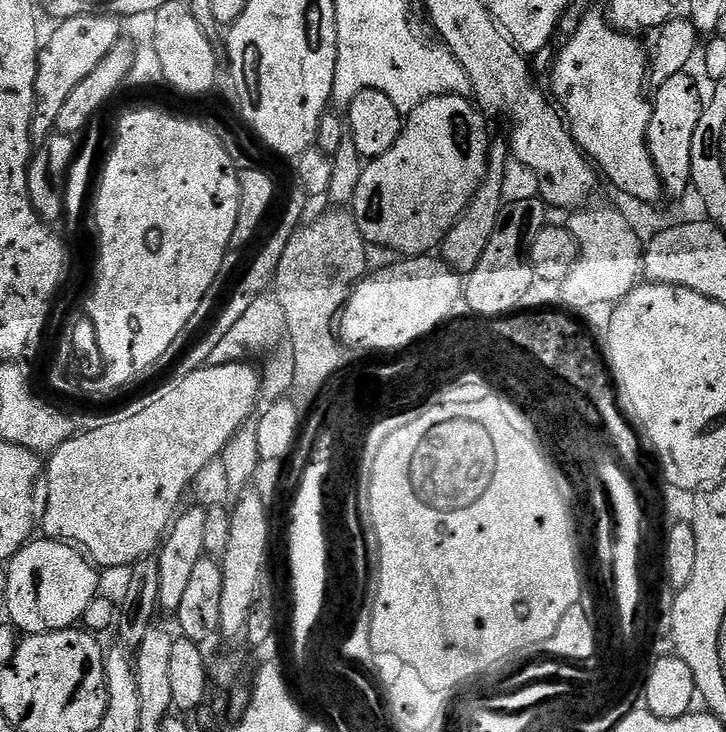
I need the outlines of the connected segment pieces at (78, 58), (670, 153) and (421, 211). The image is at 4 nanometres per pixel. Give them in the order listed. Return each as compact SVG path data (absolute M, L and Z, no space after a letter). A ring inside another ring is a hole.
M79 16L61 21L41 47L35 70L35 108L31 120L33 147L40 147L55 129L58 113L70 93L88 77L102 60L120 42L121 21L113 16Z
M687 71L680 72L676 77L667 79L658 89L655 89L654 99L651 101L652 117L648 126L648 150L660 180L664 183L664 191L670 197L684 196L693 187L692 183L692 147L694 146L694 130L698 130L700 116L704 113L704 104L700 100L700 92L694 81L688 77Z
M435 96L426 102L422 102L422 106L418 106L412 112L407 113L404 129L400 132L398 142L394 142L394 146L390 146L390 150L386 150L386 154L382 154L377 160L371 161L365 167L362 178L358 182L358 190L350 205L350 213L356 220L357 228L369 245L377 244L380 248L389 248L392 252L400 252L396 254L401 257L411 258L431 253L443 241L444 235L452 229L456 219L464 213L470 198L474 198L478 186L484 181L484 176L488 173L489 145L486 140L484 144L484 123L486 123L485 117L477 111L473 101L462 96Z

